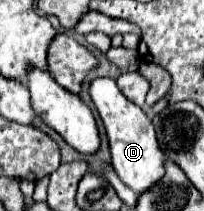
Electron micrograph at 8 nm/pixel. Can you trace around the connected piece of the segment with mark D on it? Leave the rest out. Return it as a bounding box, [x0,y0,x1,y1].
[90,79,166,195]

